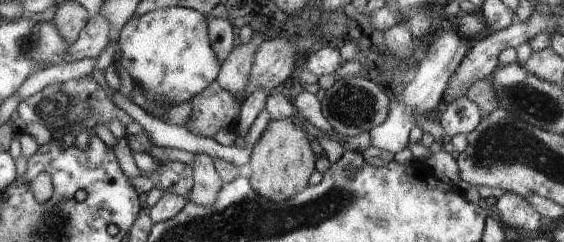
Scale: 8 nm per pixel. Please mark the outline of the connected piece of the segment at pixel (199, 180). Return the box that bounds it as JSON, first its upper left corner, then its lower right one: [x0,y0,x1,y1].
[189,153,223,207]

